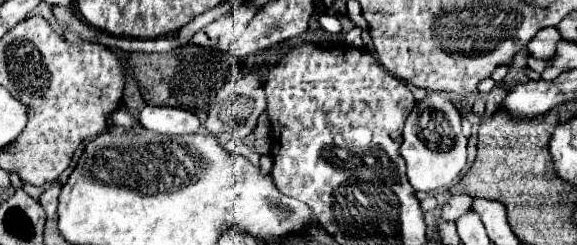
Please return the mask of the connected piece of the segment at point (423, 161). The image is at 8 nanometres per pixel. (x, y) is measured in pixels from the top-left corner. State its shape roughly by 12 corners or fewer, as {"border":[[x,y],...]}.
{"border":[[417,101],[401,155],[415,191],[455,185],[467,163],[459,109]]}

